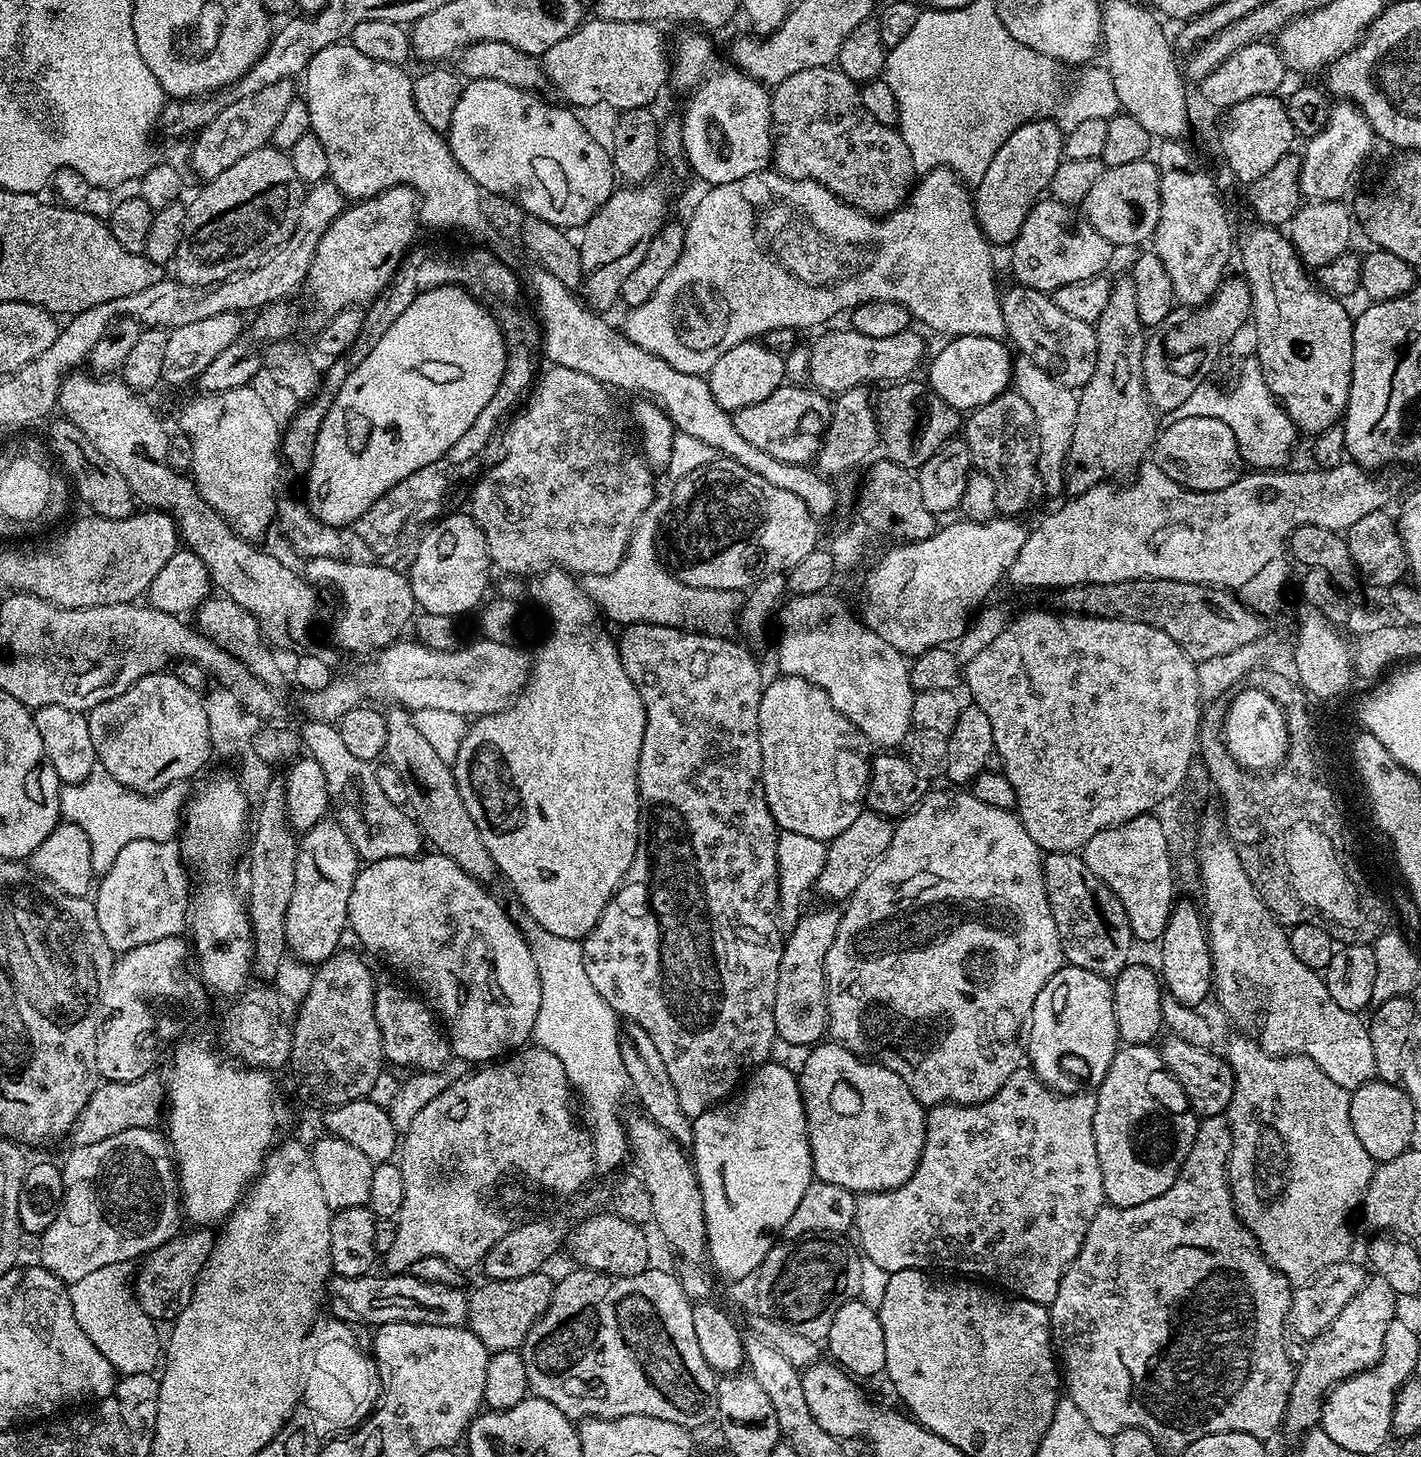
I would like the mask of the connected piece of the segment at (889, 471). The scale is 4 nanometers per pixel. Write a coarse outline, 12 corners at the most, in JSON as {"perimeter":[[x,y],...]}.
{"perimeter":[[887,458],[867,465],[854,502],[896,542],[938,527],[916,472]]}

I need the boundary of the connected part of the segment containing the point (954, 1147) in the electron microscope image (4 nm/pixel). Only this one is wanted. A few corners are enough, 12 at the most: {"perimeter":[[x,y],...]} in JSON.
{"perimeter":[[1031,1067],[926,1112],[856,1198],[889,1274],[1050,1306],[1105,1207],[1095,1095]]}

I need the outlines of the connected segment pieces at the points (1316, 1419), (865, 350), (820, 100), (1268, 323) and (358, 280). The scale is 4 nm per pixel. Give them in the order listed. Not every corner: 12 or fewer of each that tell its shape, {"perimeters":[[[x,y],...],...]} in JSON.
{"perimeters":[[[1373,1275],[1298,1360],[1283,1431],[1380,1363],[1398,1297]],[[847,327],[808,348],[825,394],[907,381],[924,356],[915,330],[868,338]],[[836,66],[771,89],[772,164],[879,218],[917,170]],[[1279,227],[1239,233],[1254,359],[1301,433],[1341,423],[1353,313]],[[401,186],[345,207],[302,285],[313,325],[371,302],[413,247]]]}

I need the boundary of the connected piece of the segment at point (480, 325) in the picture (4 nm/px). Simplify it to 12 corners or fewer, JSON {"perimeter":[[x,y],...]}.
{"perimeter":[[417,292],[320,423],[306,503],[355,525],[441,463],[507,368],[501,321]]}

